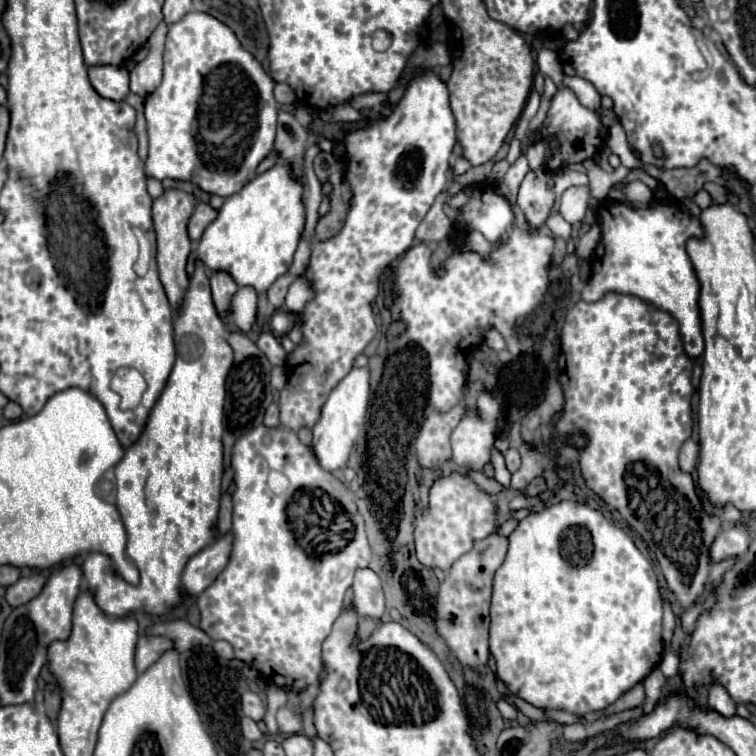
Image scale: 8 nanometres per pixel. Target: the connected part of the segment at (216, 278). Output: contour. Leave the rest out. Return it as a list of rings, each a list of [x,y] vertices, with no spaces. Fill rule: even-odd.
[[[214,270],[210,274],[210,286],[212,286],[212,296],[214,296],[214,304],[220,312],[220,316],[228,314],[228,306],[230,306],[230,298],[236,294],[238,284],[234,282],[234,278],[224,272],[224,270]]]

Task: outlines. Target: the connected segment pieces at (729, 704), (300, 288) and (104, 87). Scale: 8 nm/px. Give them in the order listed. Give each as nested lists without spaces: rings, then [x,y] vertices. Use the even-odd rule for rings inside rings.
[[[714,682],[710,688],[708,688],[708,706],[714,708],[716,712],[720,712],[722,716],[732,716],[736,714],[736,704],[734,700],[730,698],[730,694],[724,690],[724,686],[720,686],[718,682]]]
[[[300,276],[300,278],[296,278],[296,280],[290,284],[290,290],[288,290],[284,308],[286,308],[288,312],[302,312],[304,306],[306,306],[306,302],[312,300],[312,296],[314,296],[314,292],[312,292],[310,284],[306,282],[304,276]]]
[[[90,66],[88,68],[90,84],[96,92],[110,100],[124,100],[128,90],[128,70],[122,66]]]

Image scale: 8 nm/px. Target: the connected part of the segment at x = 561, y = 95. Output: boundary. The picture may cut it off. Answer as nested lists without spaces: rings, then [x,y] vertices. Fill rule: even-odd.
[[[560,88],[554,94],[550,110],[540,126],[540,140],[546,140],[544,168],[548,174],[556,174],[566,164],[580,164],[600,152],[604,144],[604,124],[600,122],[600,116],[594,110],[582,106],[568,88]]]

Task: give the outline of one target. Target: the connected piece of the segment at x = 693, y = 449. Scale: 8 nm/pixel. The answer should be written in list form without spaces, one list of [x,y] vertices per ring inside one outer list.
[[[692,438],[684,442],[682,450],[680,450],[680,468],[684,472],[694,472],[698,464],[698,442],[694,442]]]

